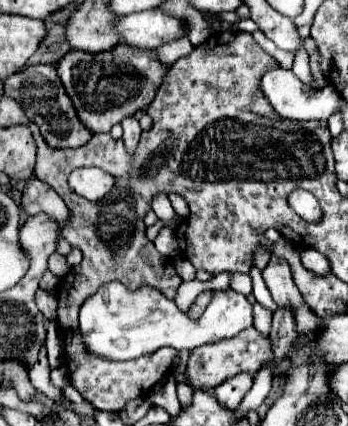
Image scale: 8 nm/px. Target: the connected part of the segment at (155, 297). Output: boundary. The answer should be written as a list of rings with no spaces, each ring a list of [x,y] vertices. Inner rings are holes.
[[[107,283],[81,307],[81,335],[87,343],[87,349],[111,361],[137,359],[165,345],[175,347],[177,351],[193,351],[195,347],[201,347],[205,343],[229,339],[251,325],[253,307],[245,299],[245,295],[233,289],[213,291],[213,301],[197,321],[181,313],[177,305],[171,299],[165,299],[161,293],[149,287],[129,291],[121,283]]]

